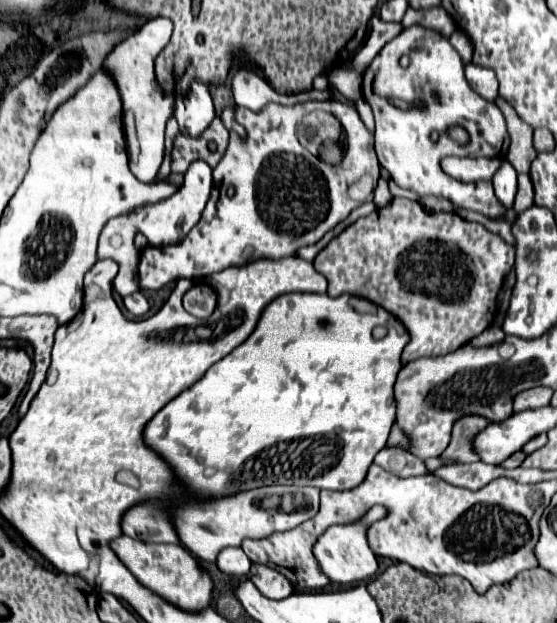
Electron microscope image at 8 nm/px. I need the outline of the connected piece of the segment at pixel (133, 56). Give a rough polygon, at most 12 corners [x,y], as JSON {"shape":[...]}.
{"shape":[[149,18],[113,46],[103,68],[135,114],[141,182],[163,164],[174,112],[153,64],[173,22]]}

